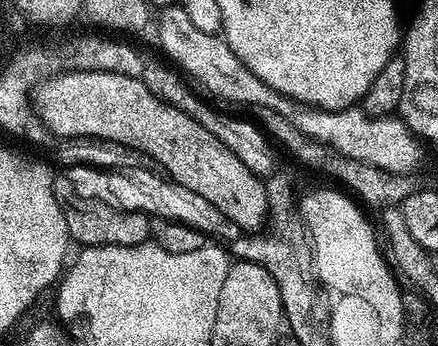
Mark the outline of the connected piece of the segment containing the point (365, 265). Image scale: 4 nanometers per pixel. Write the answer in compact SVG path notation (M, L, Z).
M314 189L302 195L298 203L314 241L315 276L337 296L361 296L386 313L406 311L395 272L389 260L384 259L374 229L360 211L361 206L349 194L336 189Z

